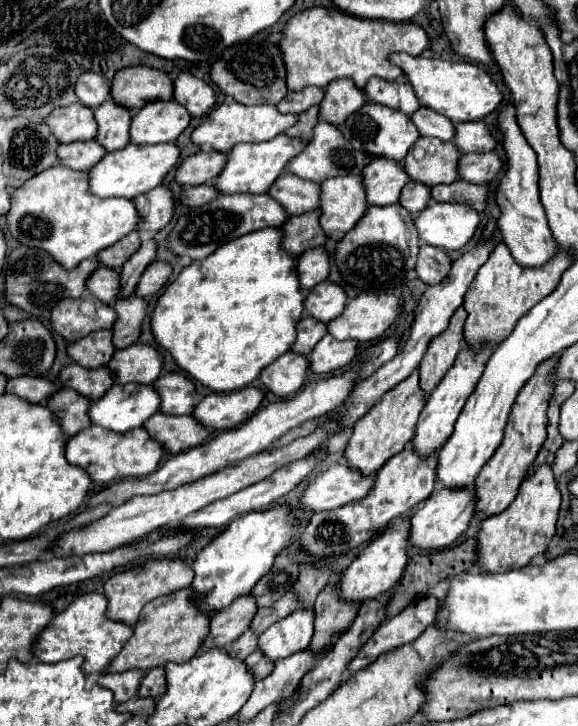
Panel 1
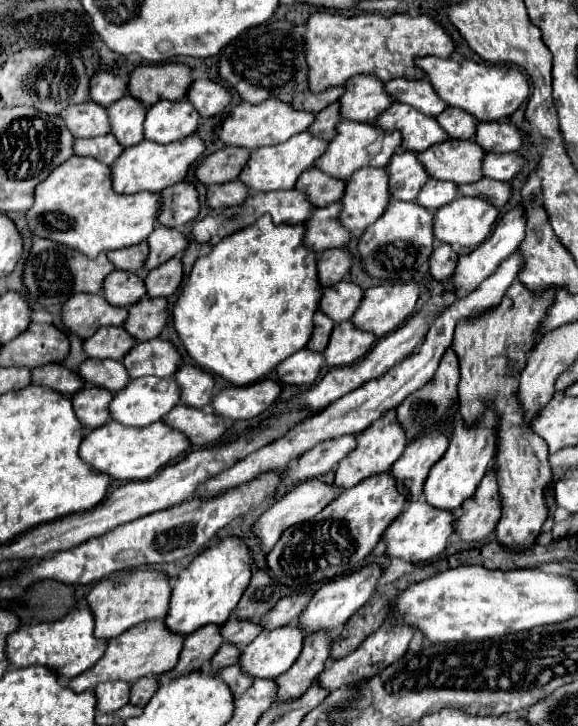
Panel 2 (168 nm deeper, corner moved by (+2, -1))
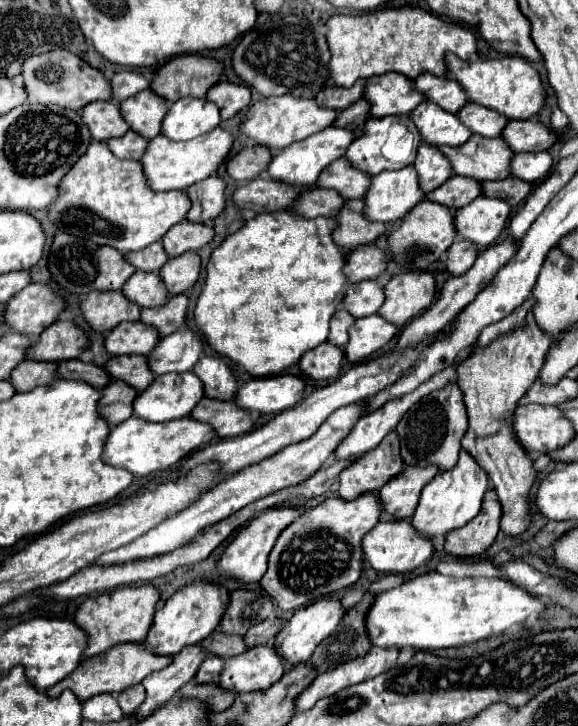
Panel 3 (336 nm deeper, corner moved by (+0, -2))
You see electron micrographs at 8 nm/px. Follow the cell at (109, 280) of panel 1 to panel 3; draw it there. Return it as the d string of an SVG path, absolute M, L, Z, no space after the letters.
M136 270L122 286L122 292L130 302L142 306L142 308L156 308L162 306L168 298L164 284L160 278L152 272L140 272Z

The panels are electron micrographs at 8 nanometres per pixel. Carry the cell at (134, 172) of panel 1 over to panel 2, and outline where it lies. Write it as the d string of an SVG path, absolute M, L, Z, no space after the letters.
M190 135L182 141L158 145L154 141L142 141L134 147L126 147L124 153L118 157L118 161L112 165L112 181L114 191L118 193L140 193L140 191L152 191L160 193L162 189L176 185L186 179L190 167L202 157L206 151L204 141L198 135Z

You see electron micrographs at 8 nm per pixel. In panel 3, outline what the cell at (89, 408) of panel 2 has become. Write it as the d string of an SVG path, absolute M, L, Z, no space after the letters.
M112 380L102 390L102 398L98 400L98 414L110 424L116 426L132 416L132 398L136 398L136 390L130 390L128 384L121 380Z

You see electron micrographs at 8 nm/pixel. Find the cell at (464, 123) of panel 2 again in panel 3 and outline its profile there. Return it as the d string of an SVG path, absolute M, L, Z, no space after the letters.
M472 102L468 106L464 106L456 116L474 134L480 134L480 136L486 136L486 138L500 136L500 130L504 130L504 126L508 122L508 118L504 118L504 116L484 108L484 106L476 106Z

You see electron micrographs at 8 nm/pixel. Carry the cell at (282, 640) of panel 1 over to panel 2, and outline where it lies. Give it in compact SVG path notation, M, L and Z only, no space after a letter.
M296 623L262 631L240 651L238 665L252 679L276 679L294 665L302 651L302 641L304 633Z

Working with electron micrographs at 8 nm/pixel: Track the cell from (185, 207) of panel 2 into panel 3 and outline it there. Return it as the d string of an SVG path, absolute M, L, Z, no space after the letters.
M218 176L192 184L186 194L192 202L192 208L186 214L188 222L206 224L224 210L224 180Z

